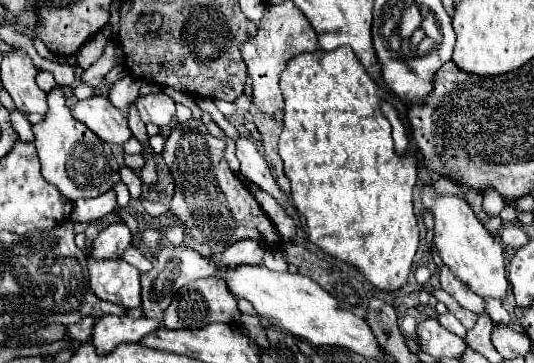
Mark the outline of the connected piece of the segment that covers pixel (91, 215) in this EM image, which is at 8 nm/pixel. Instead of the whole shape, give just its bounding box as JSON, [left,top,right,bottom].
[69,191,117,223]

